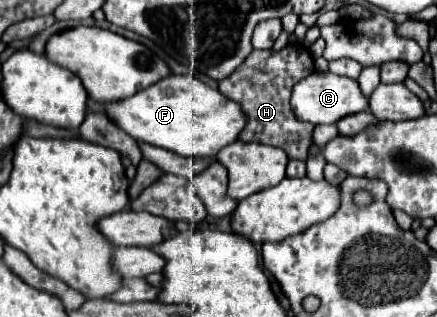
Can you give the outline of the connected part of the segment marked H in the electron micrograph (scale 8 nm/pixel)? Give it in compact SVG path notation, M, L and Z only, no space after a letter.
M288 44L280 52L272 54L270 50L252 50L252 54L246 58L246 62L234 70L234 74L220 82L220 92L240 104L246 116L246 126L240 132L242 142L260 142L270 144L286 150L290 158L306 160L308 148L310 148L310 134L312 124L298 122L290 110L290 94L296 82L300 78L306 78L314 72L314 60L306 46L302 44Z

